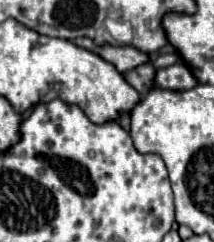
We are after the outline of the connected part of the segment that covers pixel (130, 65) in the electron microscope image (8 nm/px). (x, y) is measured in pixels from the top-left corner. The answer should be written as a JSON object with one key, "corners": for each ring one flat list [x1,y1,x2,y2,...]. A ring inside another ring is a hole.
{"corners":[[84,37,74,39,74,43,78,47,84,47,84,49,90,49,90,51,98,53,102,59,110,61,120,73,128,73,138,65,150,63,146,53,142,53,142,51,138,51,134,47,128,47,128,45,124,45,124,47,98,47,98,45,92,43,92,39,84,39]]}

